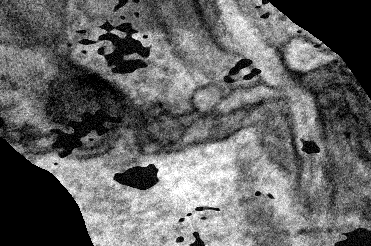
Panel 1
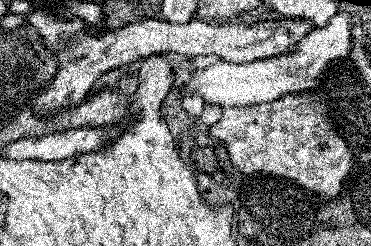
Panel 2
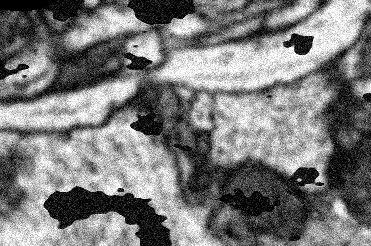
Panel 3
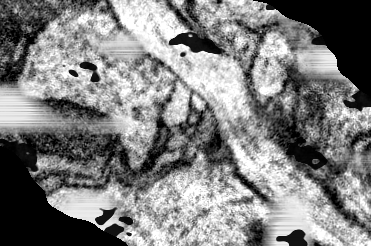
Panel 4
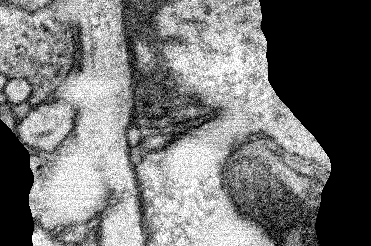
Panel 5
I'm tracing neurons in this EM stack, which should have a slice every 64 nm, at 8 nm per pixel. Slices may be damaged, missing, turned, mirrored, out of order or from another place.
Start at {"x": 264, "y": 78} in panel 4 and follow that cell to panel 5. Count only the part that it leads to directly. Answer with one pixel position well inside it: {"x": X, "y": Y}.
{"x": 47, "y": 125}

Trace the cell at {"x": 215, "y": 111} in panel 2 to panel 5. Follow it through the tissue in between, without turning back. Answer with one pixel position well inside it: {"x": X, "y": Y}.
{"x": 148, "y": 144}

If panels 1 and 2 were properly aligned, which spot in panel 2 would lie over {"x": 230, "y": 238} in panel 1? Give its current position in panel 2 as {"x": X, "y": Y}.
{"x": 82, "y": 177}

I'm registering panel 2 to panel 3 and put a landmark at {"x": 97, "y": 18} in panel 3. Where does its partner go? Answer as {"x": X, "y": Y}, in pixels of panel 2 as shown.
{"x": 112, "y": 40}

